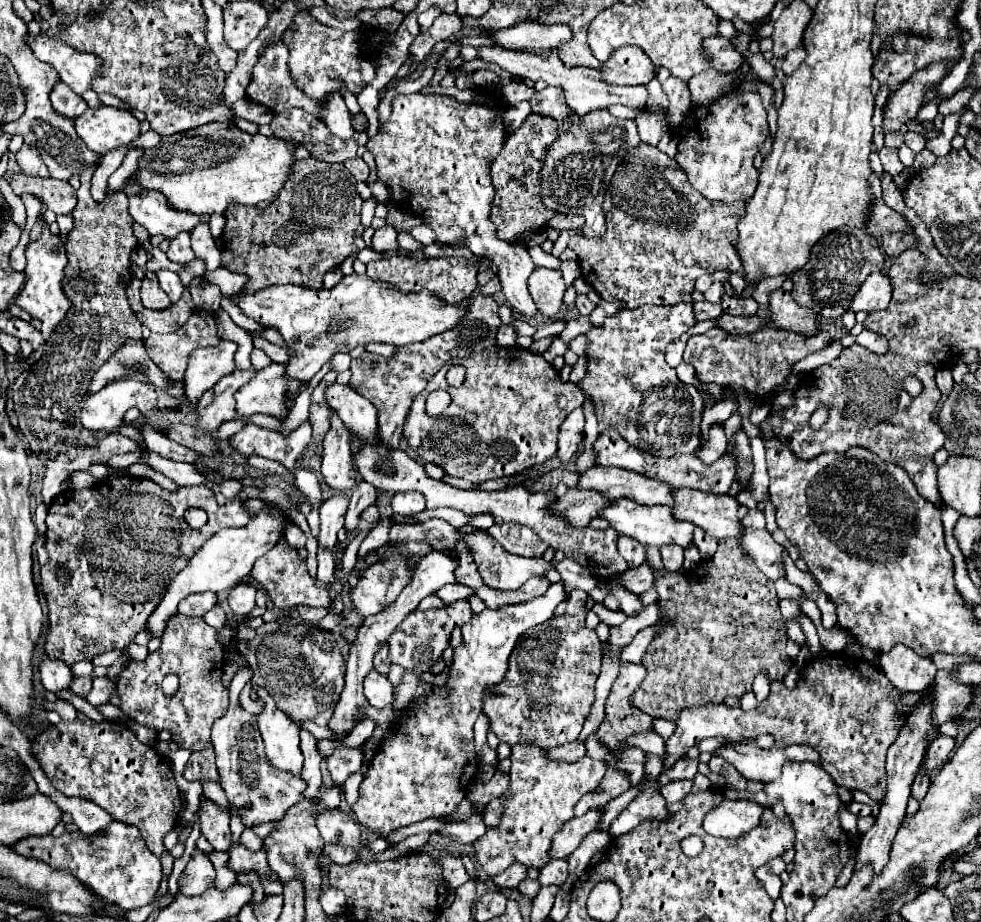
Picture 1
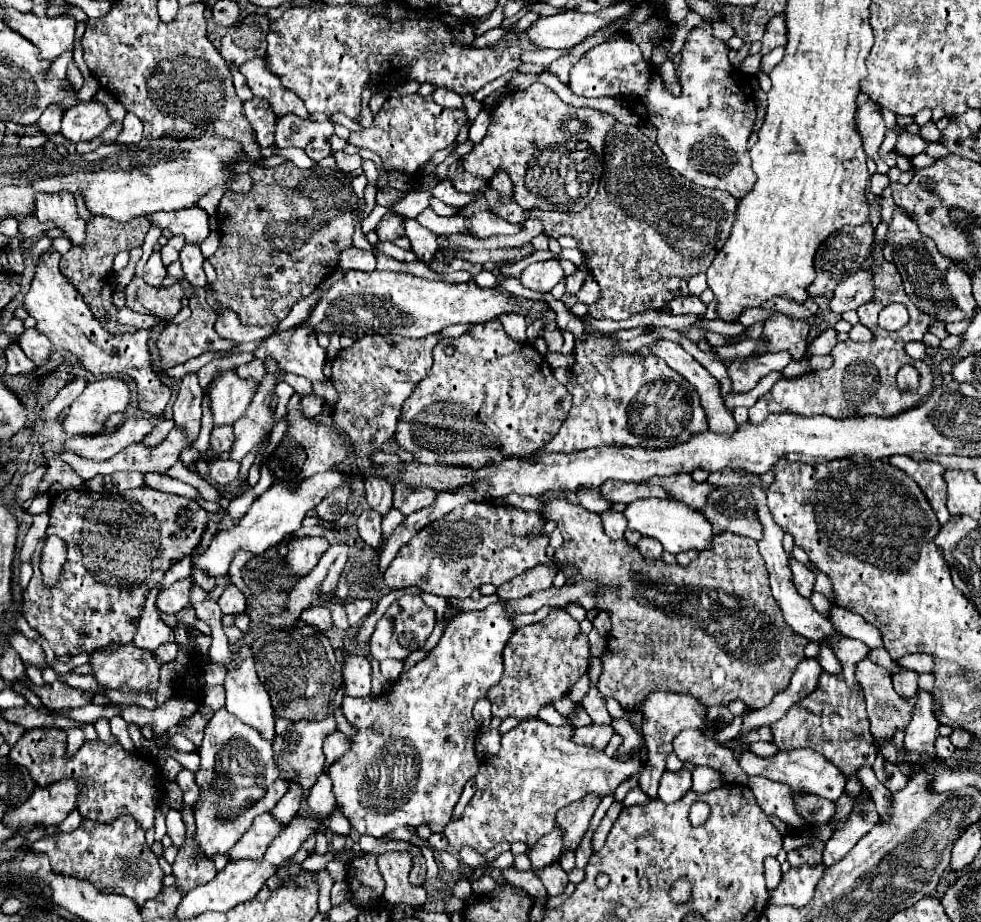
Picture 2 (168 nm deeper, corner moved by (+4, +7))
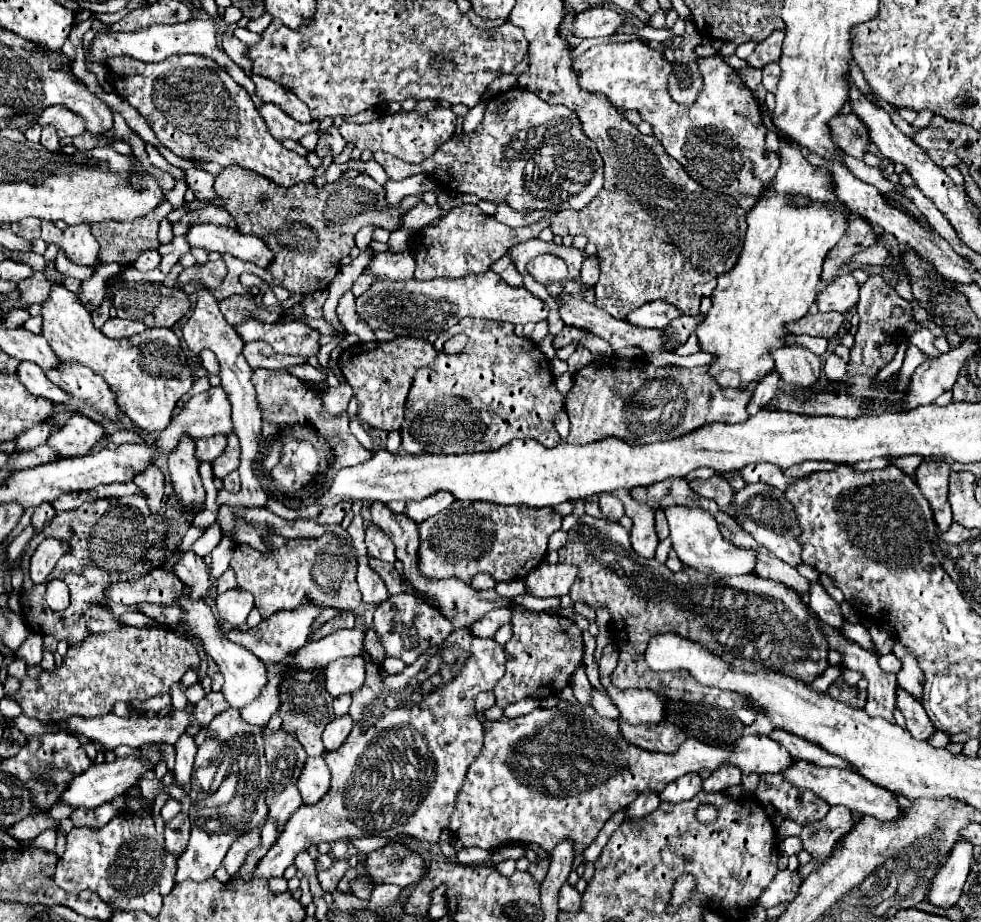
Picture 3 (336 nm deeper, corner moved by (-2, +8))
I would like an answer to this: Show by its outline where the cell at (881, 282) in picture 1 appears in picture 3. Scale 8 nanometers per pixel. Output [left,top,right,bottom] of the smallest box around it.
[817,275,859,313]

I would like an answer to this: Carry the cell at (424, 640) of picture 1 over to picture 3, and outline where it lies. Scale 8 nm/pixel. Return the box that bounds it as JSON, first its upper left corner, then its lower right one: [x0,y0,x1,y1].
[375,593,453,665]

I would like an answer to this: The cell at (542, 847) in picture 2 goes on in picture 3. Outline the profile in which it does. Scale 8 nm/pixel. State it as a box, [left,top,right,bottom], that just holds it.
[529,857,549,883]

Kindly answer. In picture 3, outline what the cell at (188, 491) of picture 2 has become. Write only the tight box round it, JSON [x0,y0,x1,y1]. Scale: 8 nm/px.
[183,281,267,507]

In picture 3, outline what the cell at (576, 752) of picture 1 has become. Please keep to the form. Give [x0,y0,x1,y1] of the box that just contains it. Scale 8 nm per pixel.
[619,721,687,753]

